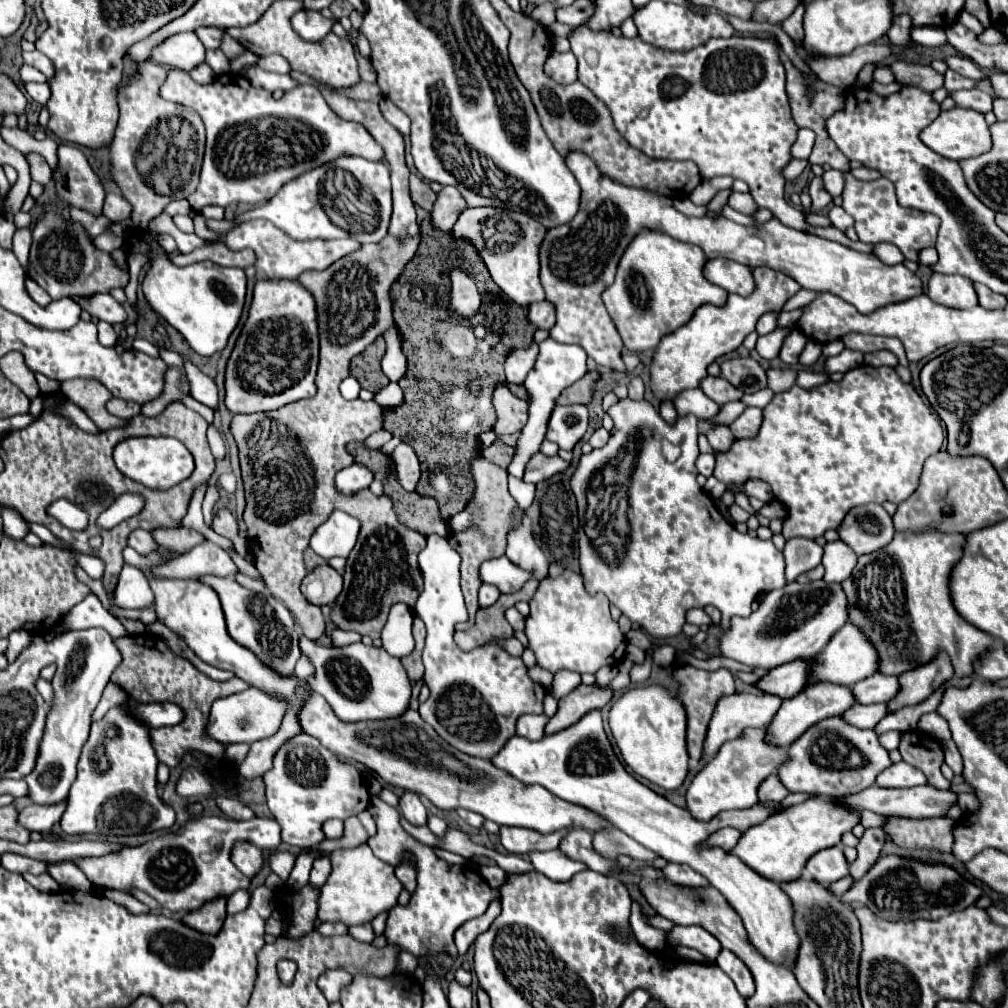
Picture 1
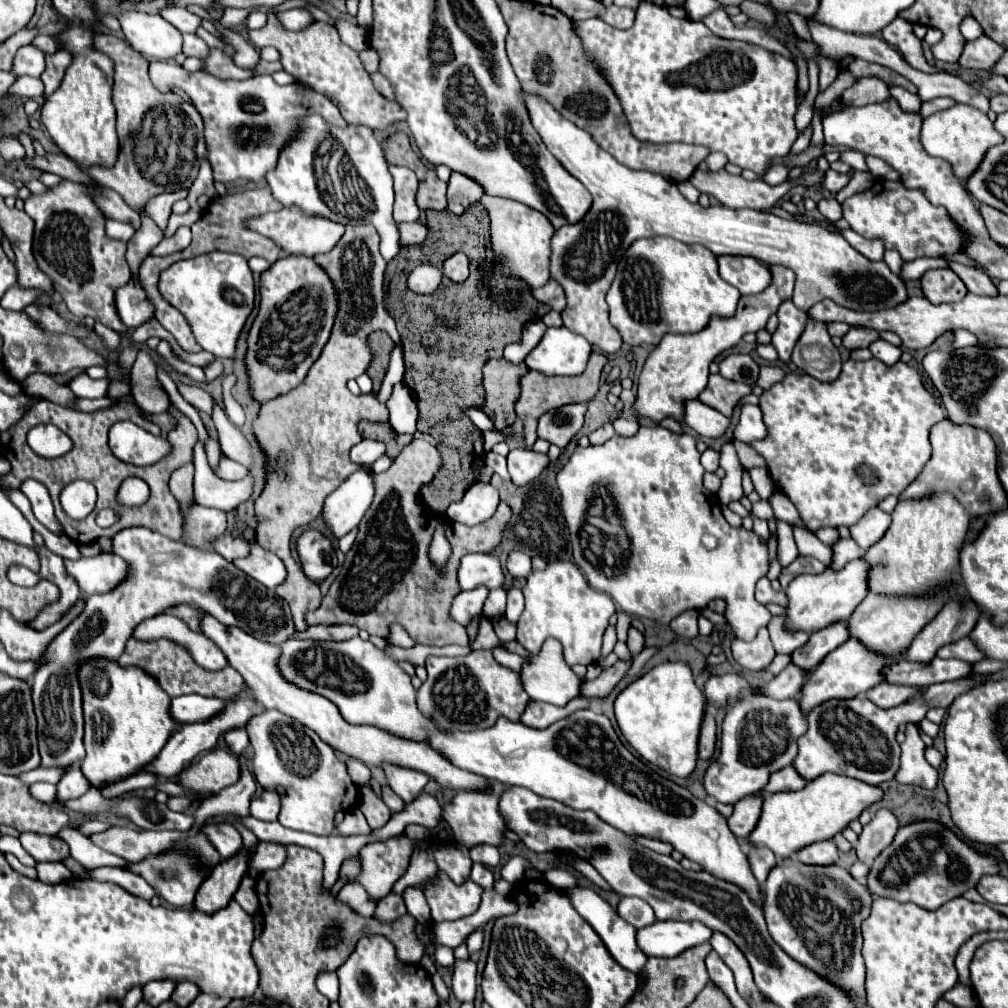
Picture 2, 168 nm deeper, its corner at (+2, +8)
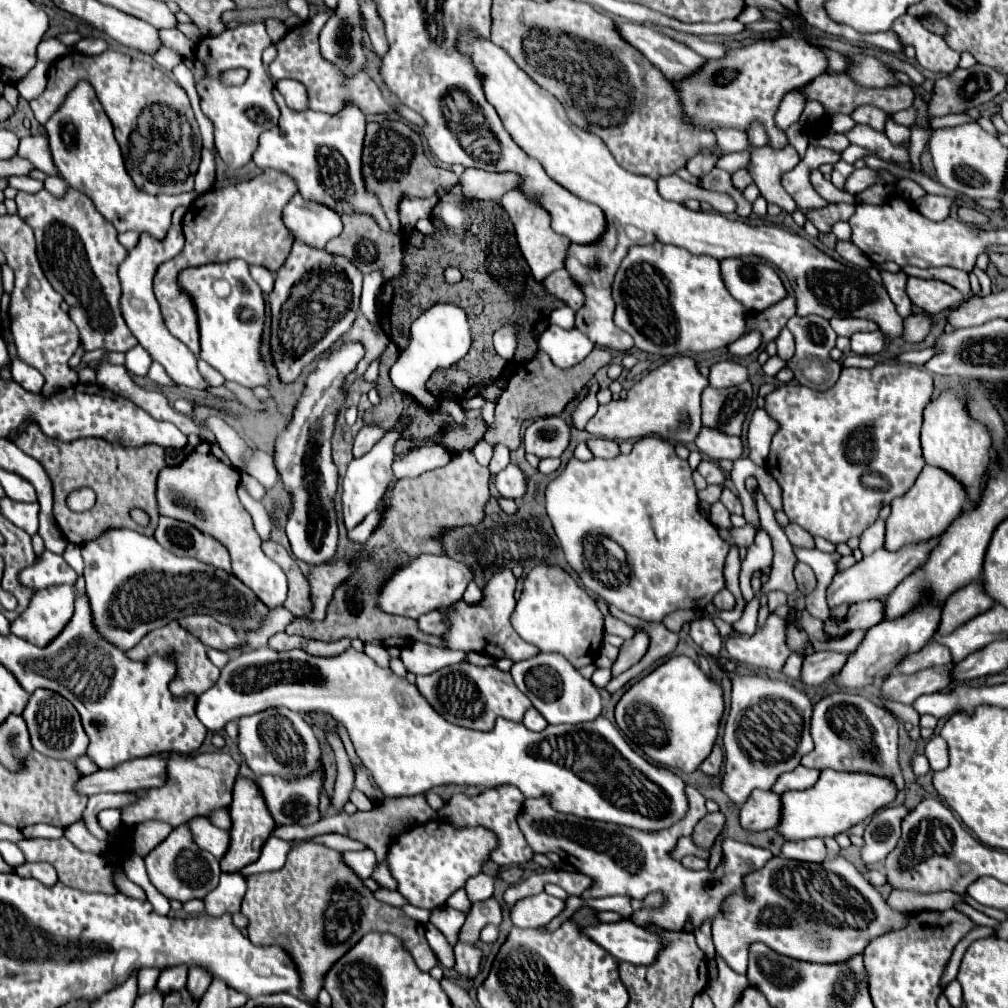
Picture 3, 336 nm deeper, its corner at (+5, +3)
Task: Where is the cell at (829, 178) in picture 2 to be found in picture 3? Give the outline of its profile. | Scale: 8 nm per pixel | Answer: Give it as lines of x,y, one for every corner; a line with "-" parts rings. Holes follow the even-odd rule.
862,168
862,170
854,170
854,172
848,176
844,188
846,188
850,194
860,194
860,192
866,190
866,186
872,184
872,182
880,182
876,170

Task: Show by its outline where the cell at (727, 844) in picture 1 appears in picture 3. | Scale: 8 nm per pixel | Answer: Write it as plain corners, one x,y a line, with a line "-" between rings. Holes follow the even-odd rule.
754,790
740,808
740,826
744,830
768,830
776,826
776,818
780,818
780,796
774,792

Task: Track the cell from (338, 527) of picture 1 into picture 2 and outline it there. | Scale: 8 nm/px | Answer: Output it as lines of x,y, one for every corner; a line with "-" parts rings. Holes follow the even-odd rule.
363,465
325,499
323,517
335,537
343,537
359,525
373,501
373,493
375,481
371,467

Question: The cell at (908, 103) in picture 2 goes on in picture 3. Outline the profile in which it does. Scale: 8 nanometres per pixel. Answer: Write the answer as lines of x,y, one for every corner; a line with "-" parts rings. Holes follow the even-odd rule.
888,116
888,120
886,120
886,134
888,134
888,138
894,144
902,144
902,142
906,142
910,138
910,128
902,126
902,124
896,124
892,120
892,116

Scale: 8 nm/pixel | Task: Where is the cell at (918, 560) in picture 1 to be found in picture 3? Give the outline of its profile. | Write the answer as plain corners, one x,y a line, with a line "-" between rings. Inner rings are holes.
924,466
916,484
904,496
892,502
892,514
886,520
884,548
888,552
898,552
908,544
918,544
938,538
962,512
964,504
966,504
964,488
950,474
944,474
944,470
934,470
934,466

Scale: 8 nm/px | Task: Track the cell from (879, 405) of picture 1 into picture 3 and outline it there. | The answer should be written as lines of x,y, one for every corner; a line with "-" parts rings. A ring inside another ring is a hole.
890,362
890,364
892,366
880,366
874,370
842,368
838,382
826,392
818,392
808,386
788,382
788,384
778,386
774,392
770,392
766,396
764,410
778,422
778,432
772,438
772,448
770,448
770,474
776,478
776,482
782,488
784,512
790,518
790,522
802,526
810,534
830,540
832,544
846,542
852,536
860,536
868,526
872,526
876,522
880,508
884,504
890,504
894,498
902,496
916,482
918,474
924,468
924,458
922,458
922,448
920,448
920,430
922,430
922,420
924,420
922,412
928,406
928,402
932,400
932,374
928,374
922,366
914,366
914,364
898,364
898,362

